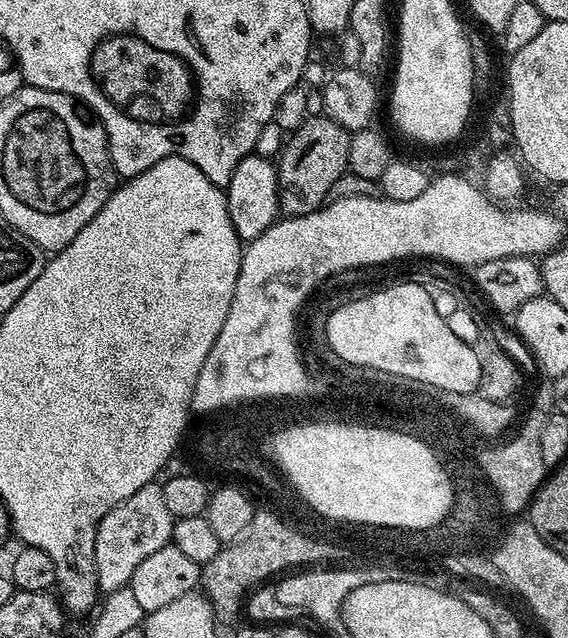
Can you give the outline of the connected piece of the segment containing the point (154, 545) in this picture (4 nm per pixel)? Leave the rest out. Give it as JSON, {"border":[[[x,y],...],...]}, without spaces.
{"border":[[[159,483],[142,486],[142,490],[134,490],[126,502],[118,502],[118,506],[114,506],[114,510],[102,518],[96,531],[94,566],[97,589],[107,594],[129,587],[139,564],[145,558],[150,558],[150,554],[162,550],[162,546],[171,544],[173,523],[174,518],[170,510],[166,510],[166,497],[163,496]]]}

